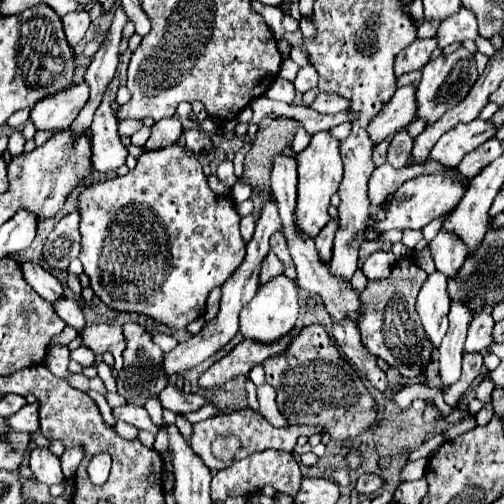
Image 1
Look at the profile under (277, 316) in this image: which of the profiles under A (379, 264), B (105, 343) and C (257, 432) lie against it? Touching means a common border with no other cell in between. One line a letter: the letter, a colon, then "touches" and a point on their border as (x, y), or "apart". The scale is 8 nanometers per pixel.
A: apart
B: apart
C: apart

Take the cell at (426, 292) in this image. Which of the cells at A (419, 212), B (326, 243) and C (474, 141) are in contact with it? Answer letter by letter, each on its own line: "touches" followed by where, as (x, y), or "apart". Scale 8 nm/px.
A: apart
B: apart
C: apart

